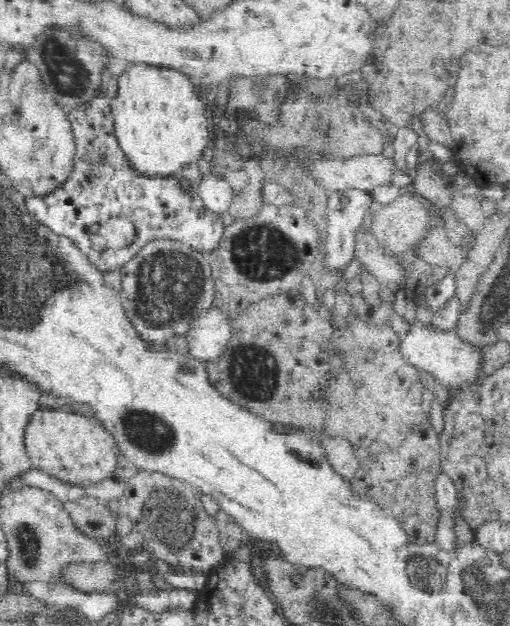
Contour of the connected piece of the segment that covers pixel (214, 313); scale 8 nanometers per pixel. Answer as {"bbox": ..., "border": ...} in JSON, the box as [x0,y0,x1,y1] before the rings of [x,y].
{"bbox":[184,305,231,362],"border":[[[214,305],[198,313],[184,335],[189,354],[197,360],[208,362],[225,351],[231,336],[230,316]]]}

